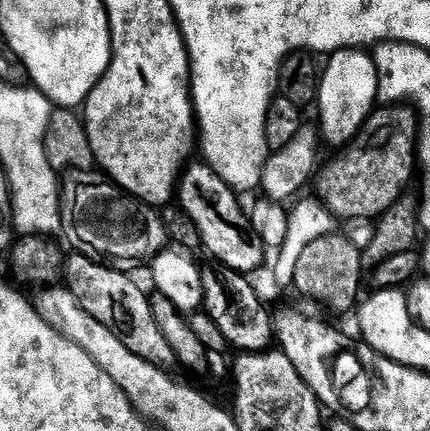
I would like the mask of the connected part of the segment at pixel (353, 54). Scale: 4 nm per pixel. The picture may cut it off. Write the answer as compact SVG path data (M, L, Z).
M360 48L335 51L327 62L328 67L325 68L324 75L319 75L318 78L318 103L320 102L318 130L327 145L329 142L330 145L336 146L335 148L343 148L352 141L353 132L363 128L377 105L376 65L372 63L371 53Z

